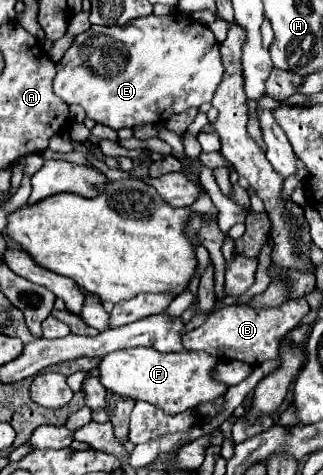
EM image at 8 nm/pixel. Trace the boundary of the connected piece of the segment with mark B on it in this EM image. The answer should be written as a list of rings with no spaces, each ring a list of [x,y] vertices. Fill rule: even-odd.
[[[304,299],[288,301],[288,303],[282,303],[280,307],[262,307],[262,309],[256,309],[248,303],[230,305],[230,307],[214,311],[202,327],[184,333],[184,349],[224,353],[224,357],[228,359],[240,359],[254,367],[266,359],[276,357],[282,337],[300,323],[302,315],[306,315]]]

